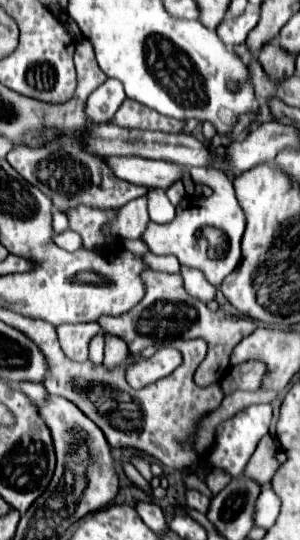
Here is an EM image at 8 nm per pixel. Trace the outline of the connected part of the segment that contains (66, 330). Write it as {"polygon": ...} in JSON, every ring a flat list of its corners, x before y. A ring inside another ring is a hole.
{"polygon":[[96,322,88,324,64,324,56,328,58,342,66,358,74,362,86,362,88,358,88,340,100,332,100,326]]}

